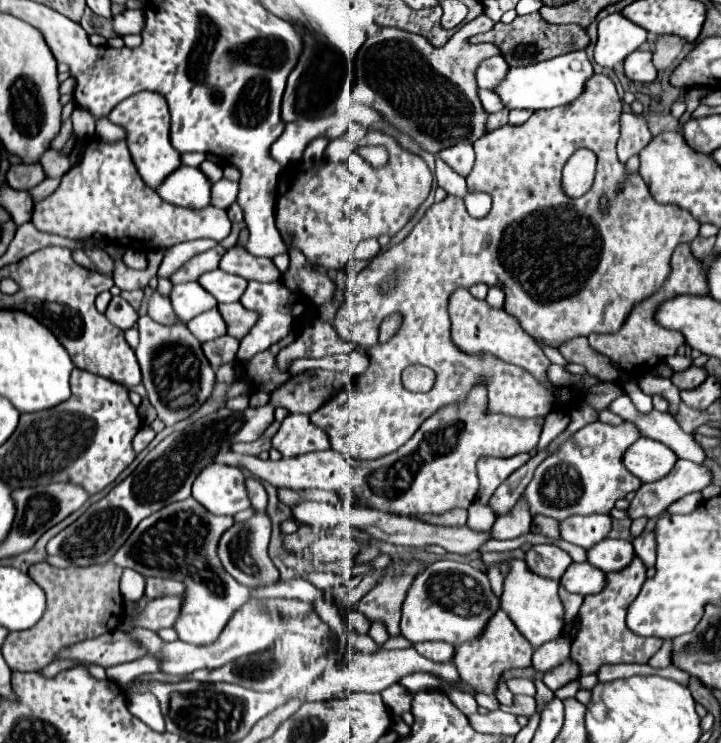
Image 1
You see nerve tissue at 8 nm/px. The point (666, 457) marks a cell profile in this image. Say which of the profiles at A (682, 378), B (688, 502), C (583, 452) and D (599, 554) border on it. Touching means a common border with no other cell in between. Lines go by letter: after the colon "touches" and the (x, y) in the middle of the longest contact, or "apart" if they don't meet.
A: apart
B: apart
C: touches (626, 467)
D: apart

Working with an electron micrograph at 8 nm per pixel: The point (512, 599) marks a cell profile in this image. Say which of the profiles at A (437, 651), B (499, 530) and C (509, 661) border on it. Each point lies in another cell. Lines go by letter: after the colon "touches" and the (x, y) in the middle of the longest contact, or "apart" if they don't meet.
A: apart
B: apart
C: touches (516, 628)

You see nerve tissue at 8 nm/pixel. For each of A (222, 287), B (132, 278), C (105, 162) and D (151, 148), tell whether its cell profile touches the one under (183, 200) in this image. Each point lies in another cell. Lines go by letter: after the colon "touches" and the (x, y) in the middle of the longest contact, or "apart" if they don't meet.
A: apart
B: apart
C: touches (177, 205)
D: touches (167, 175)

